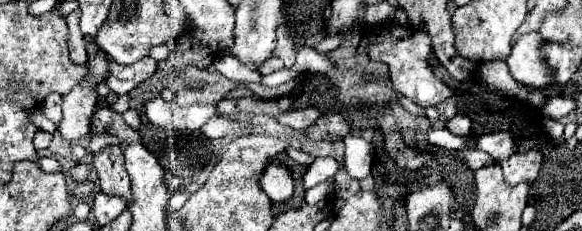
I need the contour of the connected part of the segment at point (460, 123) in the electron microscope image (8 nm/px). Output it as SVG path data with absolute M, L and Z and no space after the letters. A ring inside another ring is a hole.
M456 114L452 120L446 122L446 128L456 136L468 136L470 134L470 120L464 114Z

